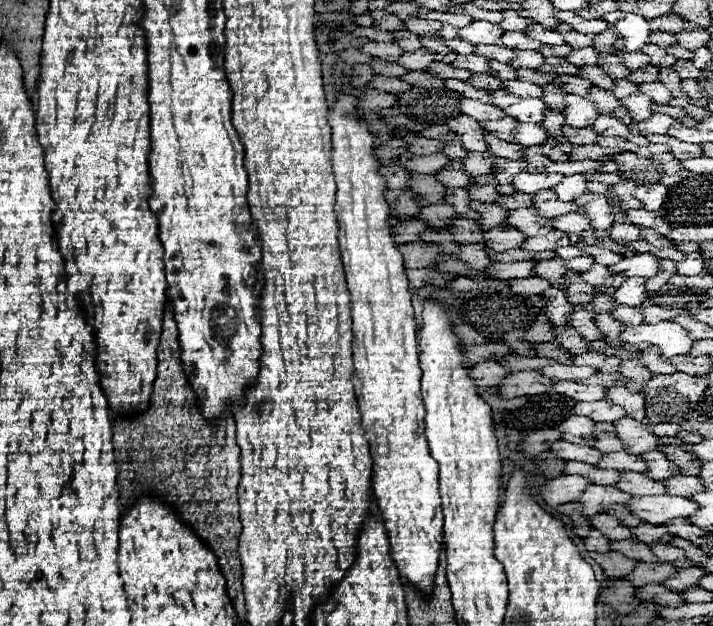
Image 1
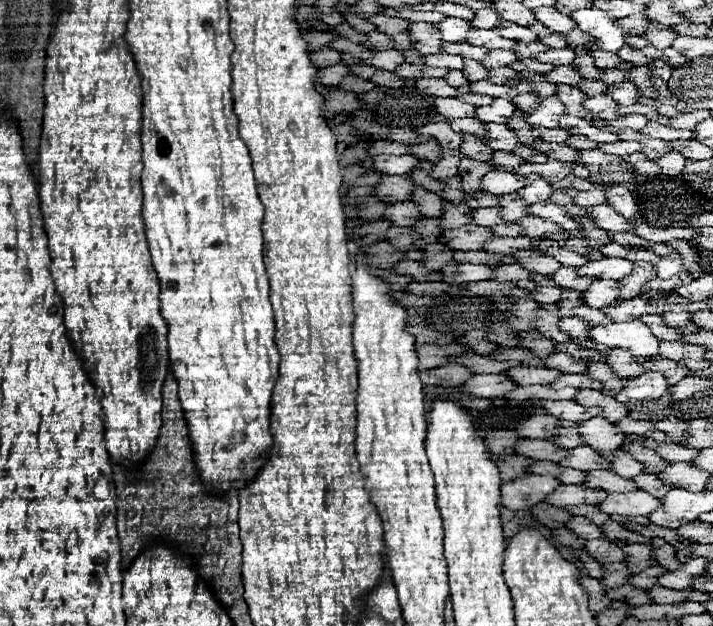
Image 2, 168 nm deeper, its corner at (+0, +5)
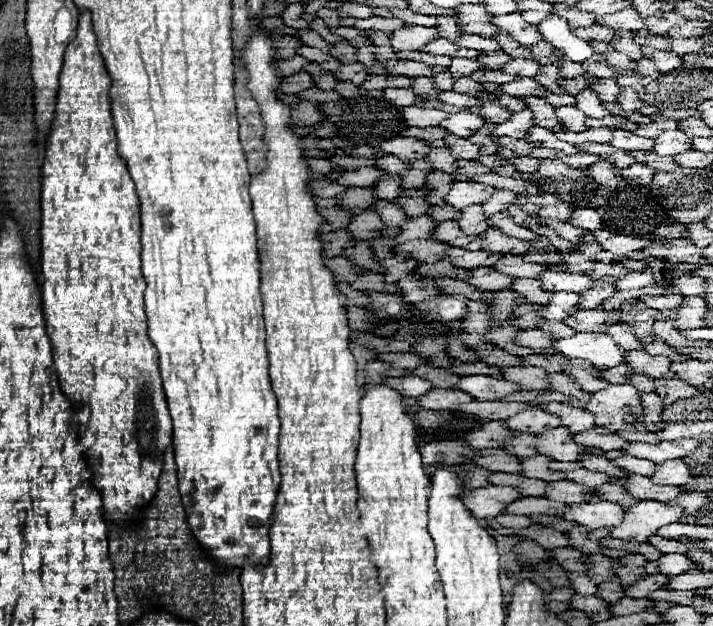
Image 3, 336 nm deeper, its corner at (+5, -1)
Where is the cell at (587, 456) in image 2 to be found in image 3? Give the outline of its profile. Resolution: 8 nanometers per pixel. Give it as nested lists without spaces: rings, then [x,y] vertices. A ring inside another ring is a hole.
[[[536,455],[530,459],[522,459],[522,475],[524,477],[534,477],[534,479],[544,479],[544,481],[556,481],[556,479],[564,479],[562,471],[552,471],[548,465],[552,463],[550,457],[544,455]]]

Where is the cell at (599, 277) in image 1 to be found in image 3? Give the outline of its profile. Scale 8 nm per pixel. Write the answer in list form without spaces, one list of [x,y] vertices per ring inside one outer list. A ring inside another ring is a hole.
[[[518,279],[518,281],[514,281],[512,289],[518,291],[520,295],[524,295],[526,303],[546,305],[552,299],[552,293],[546,291],[538,279]]]

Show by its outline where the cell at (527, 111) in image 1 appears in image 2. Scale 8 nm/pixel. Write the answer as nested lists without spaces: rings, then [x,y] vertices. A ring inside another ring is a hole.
[[[495,99],[487,107],[477,107],[475,119],[479,119],[481,123],[507,123],[507,119],[513,115],[513,111],[515,111],[515,107],[511,101]]]

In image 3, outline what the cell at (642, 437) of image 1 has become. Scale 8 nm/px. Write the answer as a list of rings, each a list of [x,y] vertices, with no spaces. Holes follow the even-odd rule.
[[[568,427],[550,429],[540,435],[540,441],[536,443],[538,453],[548,455],[556,461],[578,461],[580,455],[586,451],[584,445],[574,441],[574,435]]]

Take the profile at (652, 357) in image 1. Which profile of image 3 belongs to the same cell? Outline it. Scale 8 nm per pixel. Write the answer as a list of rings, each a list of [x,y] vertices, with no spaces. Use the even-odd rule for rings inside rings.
[[[580,359],[570,361],[570,365],[564,371],[568,375],[572,375],[580,383],[580,387],[588,393],[596,393],[596,391],[604,389],[604,385],[608,385],[608,381],[598,375],[600,371],[592,363],[586,363],[586,361],[580,361]]]

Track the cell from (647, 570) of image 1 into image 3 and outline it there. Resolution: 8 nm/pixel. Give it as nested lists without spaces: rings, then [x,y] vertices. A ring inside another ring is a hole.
[[[570,573],[570,579],[572,579],[572,589],[580,595],[594,595],[598,591],[598,585],[588,575]]]

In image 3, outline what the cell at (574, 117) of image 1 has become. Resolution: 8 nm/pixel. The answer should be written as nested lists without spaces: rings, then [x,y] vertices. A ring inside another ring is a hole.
[[[524,109],[520,113],[514,113],[508,121],[496,125],[496,129],[492,131],[492,135],[496,137],[502,137],[502,135],[508,135],[508,137],[516,137],[516,139],[524,139],[528,129],[534,127],[534,113],[530,109]]]

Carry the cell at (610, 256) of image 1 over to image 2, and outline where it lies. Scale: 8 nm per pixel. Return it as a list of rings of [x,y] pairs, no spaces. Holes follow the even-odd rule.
[[[555,245],[547,247],[543,253],[557,259],[563,267],[581,267],[583,263],[589,261],[585,255],[579,255],[575,251],[567,251],[567,249],[561,249],[561,247],[555,247]]]

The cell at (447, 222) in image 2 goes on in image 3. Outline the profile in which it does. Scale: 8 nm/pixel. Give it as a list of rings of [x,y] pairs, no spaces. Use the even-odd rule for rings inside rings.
[[[420,215],[420,217],[410,217],[408,223],[402,227],[402,235],[398,237],[400,241],[406,241],[406,239],[428,239],[434,235],[436,227],[440,223],[434,221],[432,217],[428,215]]]

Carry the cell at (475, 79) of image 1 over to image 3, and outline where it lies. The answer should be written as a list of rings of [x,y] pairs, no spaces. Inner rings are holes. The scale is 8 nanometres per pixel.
[[[420,77],[420,79],[414,79],[414,85],[412,85],[414,93],[420,95],[422,99],[438,99],[438,89],[434,85],[434,77]]]

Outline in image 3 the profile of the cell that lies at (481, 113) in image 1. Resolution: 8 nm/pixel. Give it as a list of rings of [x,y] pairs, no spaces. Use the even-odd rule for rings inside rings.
[[[406,107],[402,109],[402,115],[406,119],[408,125],[414,127],[430,127],[430,125],[440,125],[448,113],[440,111],[440,109],[426,109],[426,107]]]

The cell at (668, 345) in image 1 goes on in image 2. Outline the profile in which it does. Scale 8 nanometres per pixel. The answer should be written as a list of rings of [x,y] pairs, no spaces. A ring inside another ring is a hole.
[[[639,319],[593,327],[591,331],[587,331],[587,337],[607,347],[627,349],[635,357],[655,357],[659,349],[659,339],[653,337],[651,329]]]

